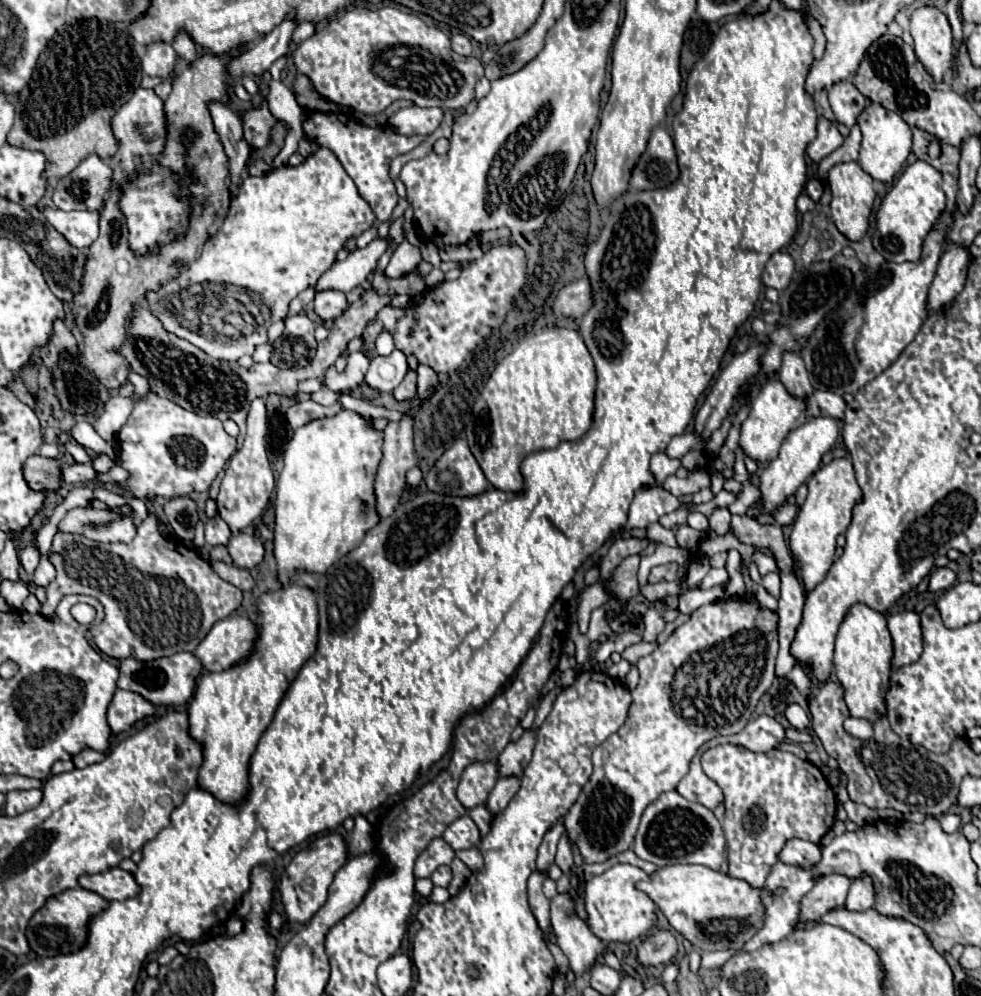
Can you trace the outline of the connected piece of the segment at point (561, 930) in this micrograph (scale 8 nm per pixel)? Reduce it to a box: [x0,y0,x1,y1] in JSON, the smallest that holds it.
[550,894,606,978]

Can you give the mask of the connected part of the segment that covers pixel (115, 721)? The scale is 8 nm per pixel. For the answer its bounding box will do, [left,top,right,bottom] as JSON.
[108,690,156,732]

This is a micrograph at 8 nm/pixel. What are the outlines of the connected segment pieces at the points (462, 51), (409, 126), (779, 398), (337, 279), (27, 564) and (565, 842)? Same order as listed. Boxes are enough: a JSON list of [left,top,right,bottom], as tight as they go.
[[452,34,472,56],[388,106,444,136],[740,378,846,462],[316,240,386,292],[20,544,40,574],[556,834,574,872]]

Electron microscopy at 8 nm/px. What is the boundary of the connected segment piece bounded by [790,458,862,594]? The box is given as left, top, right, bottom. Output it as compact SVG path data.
M836 458L830 464L822 466L808 478L806 484L808 484L808 498L800 506L798 516L792 522L792 534L790 534L790 550L794 554L794 560L800 564L804 594L812 592L814 586L818 586L826 578L830 566L836 560L836 536L846 532L846 528L850 526L852 508L862 498L862 490L858 488L854 468L848 458Z

